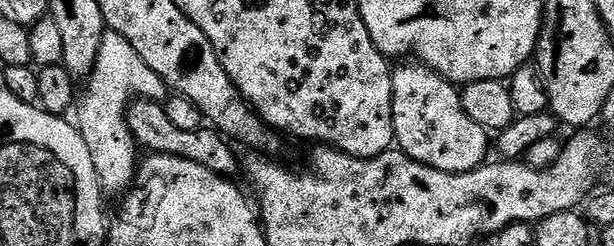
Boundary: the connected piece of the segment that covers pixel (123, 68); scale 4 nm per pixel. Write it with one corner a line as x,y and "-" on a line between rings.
107,29
93,73
88,77
84,99
79,99
80,122
78,129
86,148
90,148
90,160
98,172
101,191
105,195
123,195
136,181
138,147
128,127
128,107
138,98
165,101
168,89
165,82
138,55
134,46
124,36

